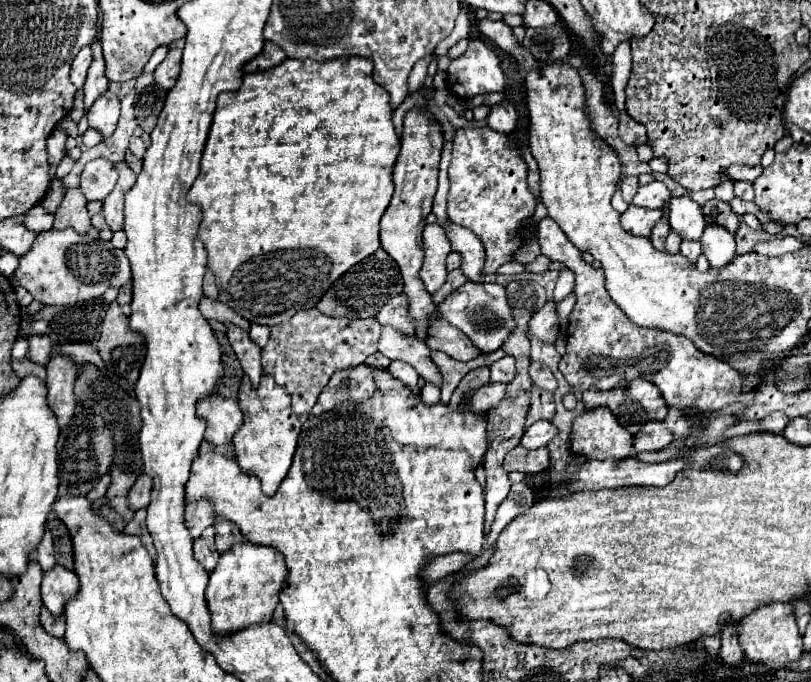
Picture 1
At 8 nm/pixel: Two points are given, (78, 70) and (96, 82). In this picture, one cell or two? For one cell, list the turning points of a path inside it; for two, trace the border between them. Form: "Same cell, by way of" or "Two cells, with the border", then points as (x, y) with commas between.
Two cells, with the border (82, 89), (85, 85), (88, 69), (90, 68), (91, 62), (93, 61), (91, 47)

